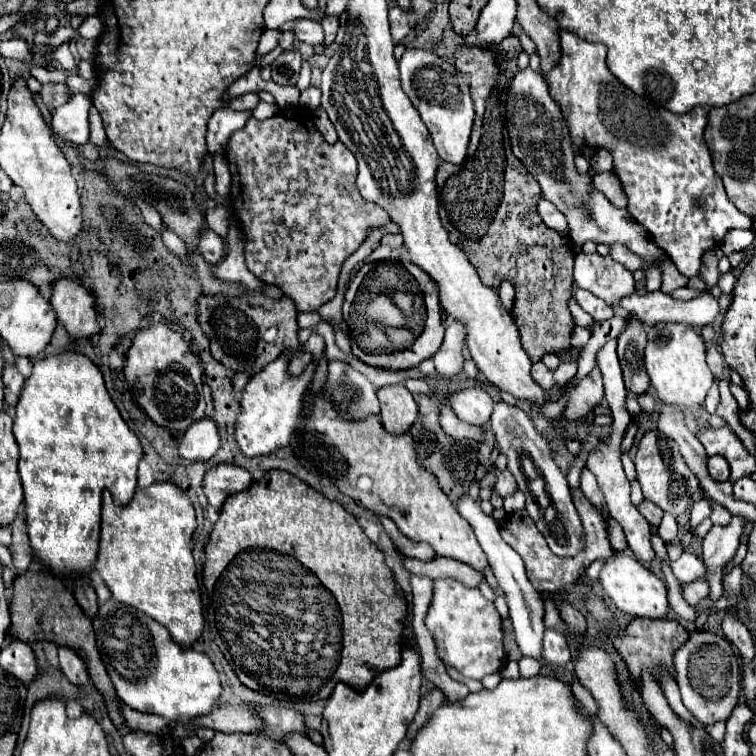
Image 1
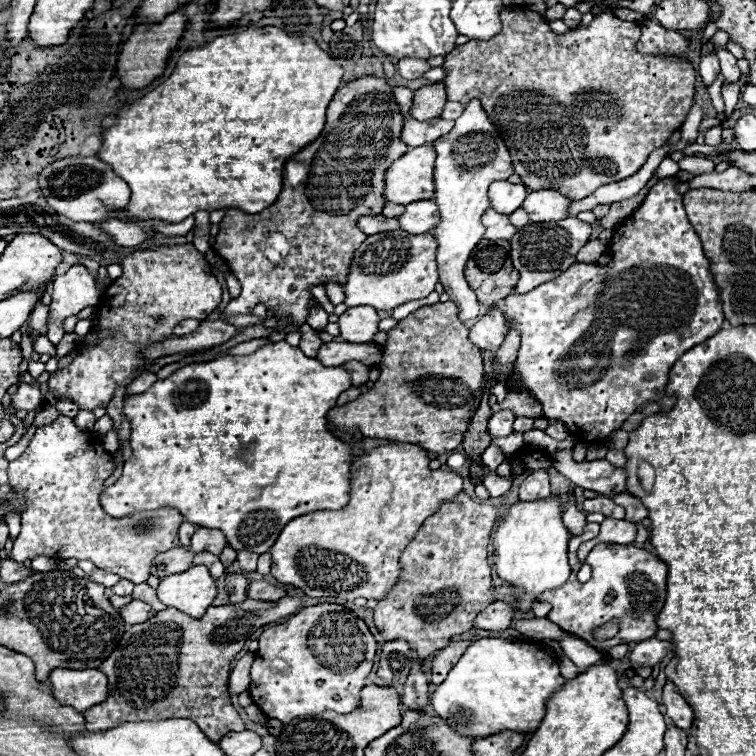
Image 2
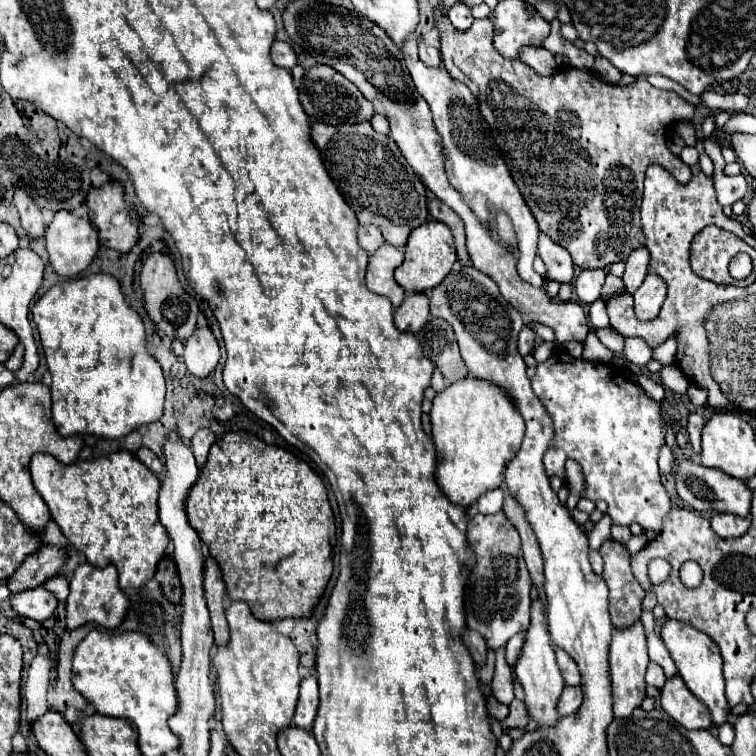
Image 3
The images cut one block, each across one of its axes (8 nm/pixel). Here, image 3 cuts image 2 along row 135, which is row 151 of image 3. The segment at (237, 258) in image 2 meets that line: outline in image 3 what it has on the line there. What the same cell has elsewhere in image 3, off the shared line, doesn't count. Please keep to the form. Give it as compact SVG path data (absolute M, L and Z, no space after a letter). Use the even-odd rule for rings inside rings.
M318 122L312 126L312 140L334 184L356 212L358 222L378 226L384 240L392 246L406 246L408 234L428 220L428 198L424 184L400 154L396 142L390 136L374 132L370 122L360 122L356 126L326 126Z

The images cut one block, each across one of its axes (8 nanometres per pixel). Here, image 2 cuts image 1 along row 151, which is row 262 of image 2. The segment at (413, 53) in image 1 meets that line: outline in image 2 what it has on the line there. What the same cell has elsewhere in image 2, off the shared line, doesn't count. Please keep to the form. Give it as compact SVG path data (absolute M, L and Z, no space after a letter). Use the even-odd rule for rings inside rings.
M470 100L468 102L464 112L456 118L454 128L444 138L438 138L434 142L434 150L436 150L434 202L436 202L438 212L440 212L440 224L432 230L432 236L434 236L436 244L438 244L438 248L436 248L436 262L438 262L440 282L442 282L444 290L450 294L450 300L456 302L456 306L458 306L458 318L462 322L468 322L468 320L474 320L478 316L480 306L478 306L474 290L468 286L468 282L464 278L464 266L466 266L466 262L470 258L470 252L482 240L482 234L484 234L484 226L482 226L480 218L490 208L486 192L488 192L488 186L492 182L506 180L514 172L514 168L512 168L512 160L510 160L508 148L504 146L502 140L498 140L498 132L494 128L494 124L490 122L490 118L486 116L486 112L482 110L478 100Z

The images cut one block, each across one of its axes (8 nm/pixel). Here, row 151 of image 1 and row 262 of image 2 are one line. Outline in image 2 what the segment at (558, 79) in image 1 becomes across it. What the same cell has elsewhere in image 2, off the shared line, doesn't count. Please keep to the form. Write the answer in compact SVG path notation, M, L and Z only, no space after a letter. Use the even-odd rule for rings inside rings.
M666 178L652 186L642 206L614 228L610 256L612 262L606 266L574 262L558 278L526 294L510 294L504 298L506 326L520 332L520 350L514 362L514 374L506 384L506 394L526 392L536 398L546 420L564 422L580 442L606 440L644 402L662 404L660 412L670 410L676 398L668 398L664 386L668 384L672 364L692 346L714 336L724 322L720 298L704 296L706 280L712 280L708 258L702 252L694 226L686 218L682 194L674 190L672 180Z

